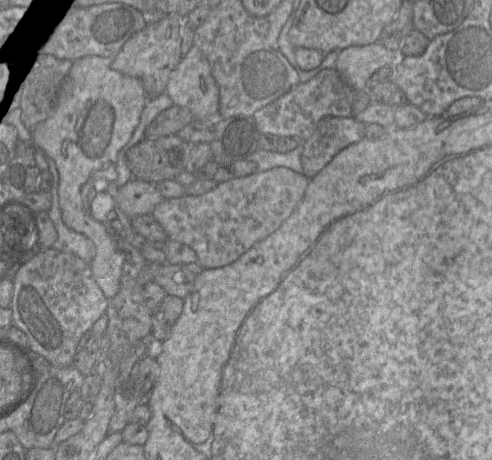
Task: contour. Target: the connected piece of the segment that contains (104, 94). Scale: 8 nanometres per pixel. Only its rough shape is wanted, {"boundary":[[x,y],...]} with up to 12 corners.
{"boundary":[[112,58],[74,60],[31,143],[54,160],[63,222],[120,289],[124,255],[93,218],[147,102]]}

